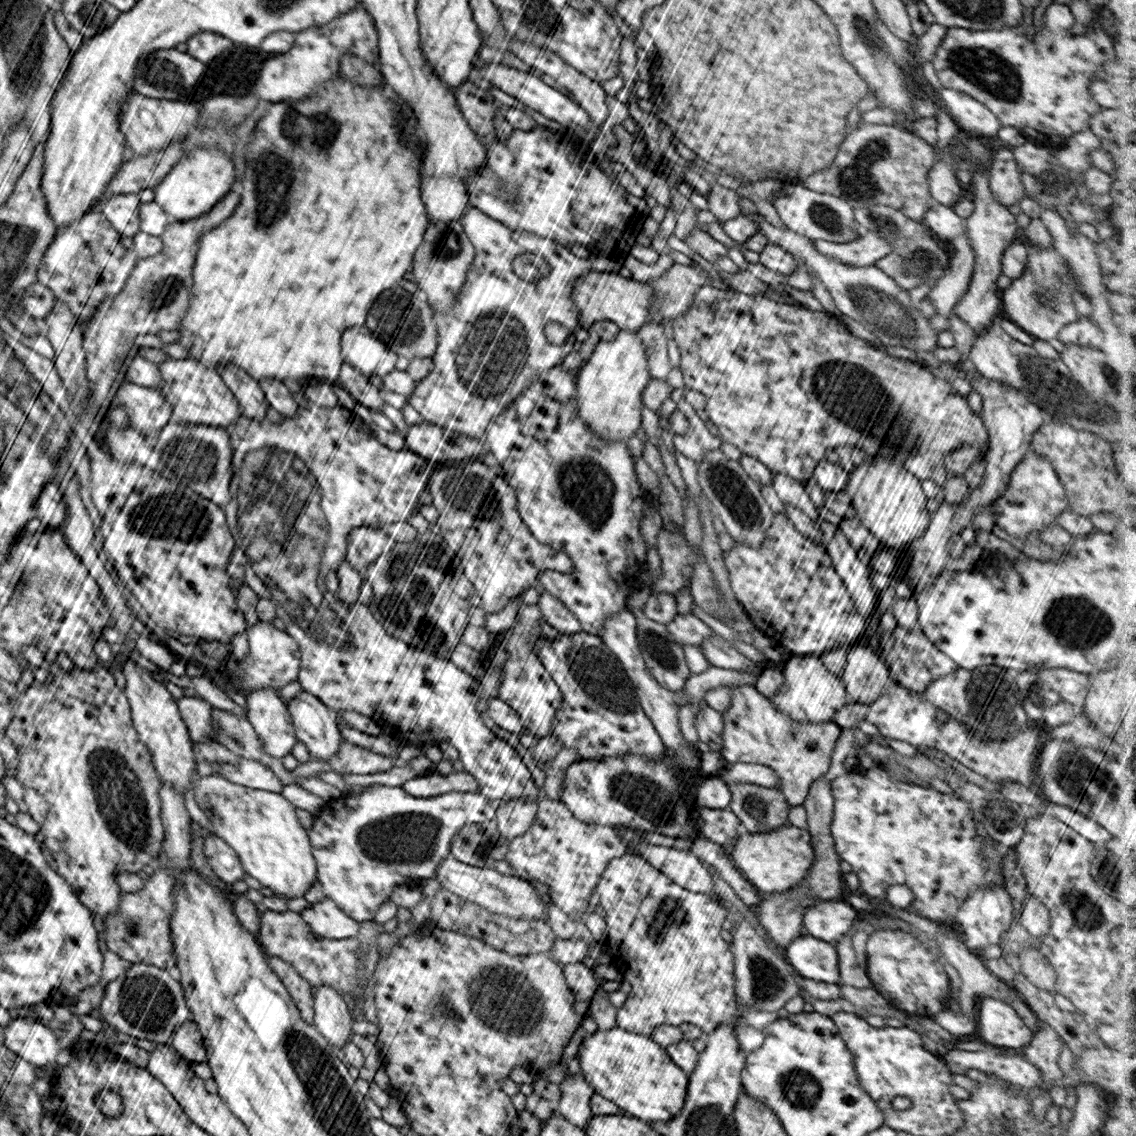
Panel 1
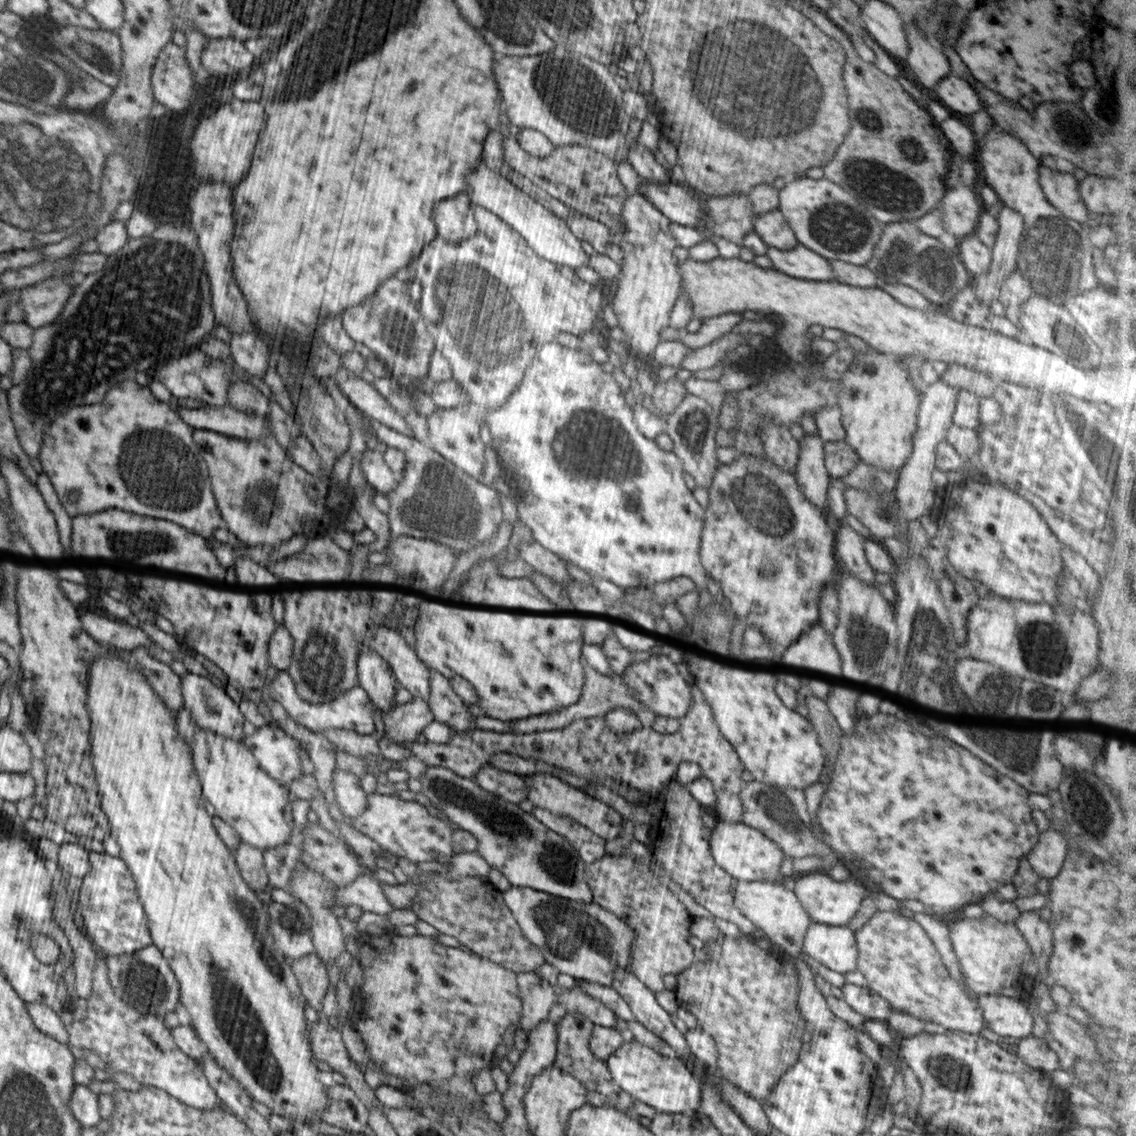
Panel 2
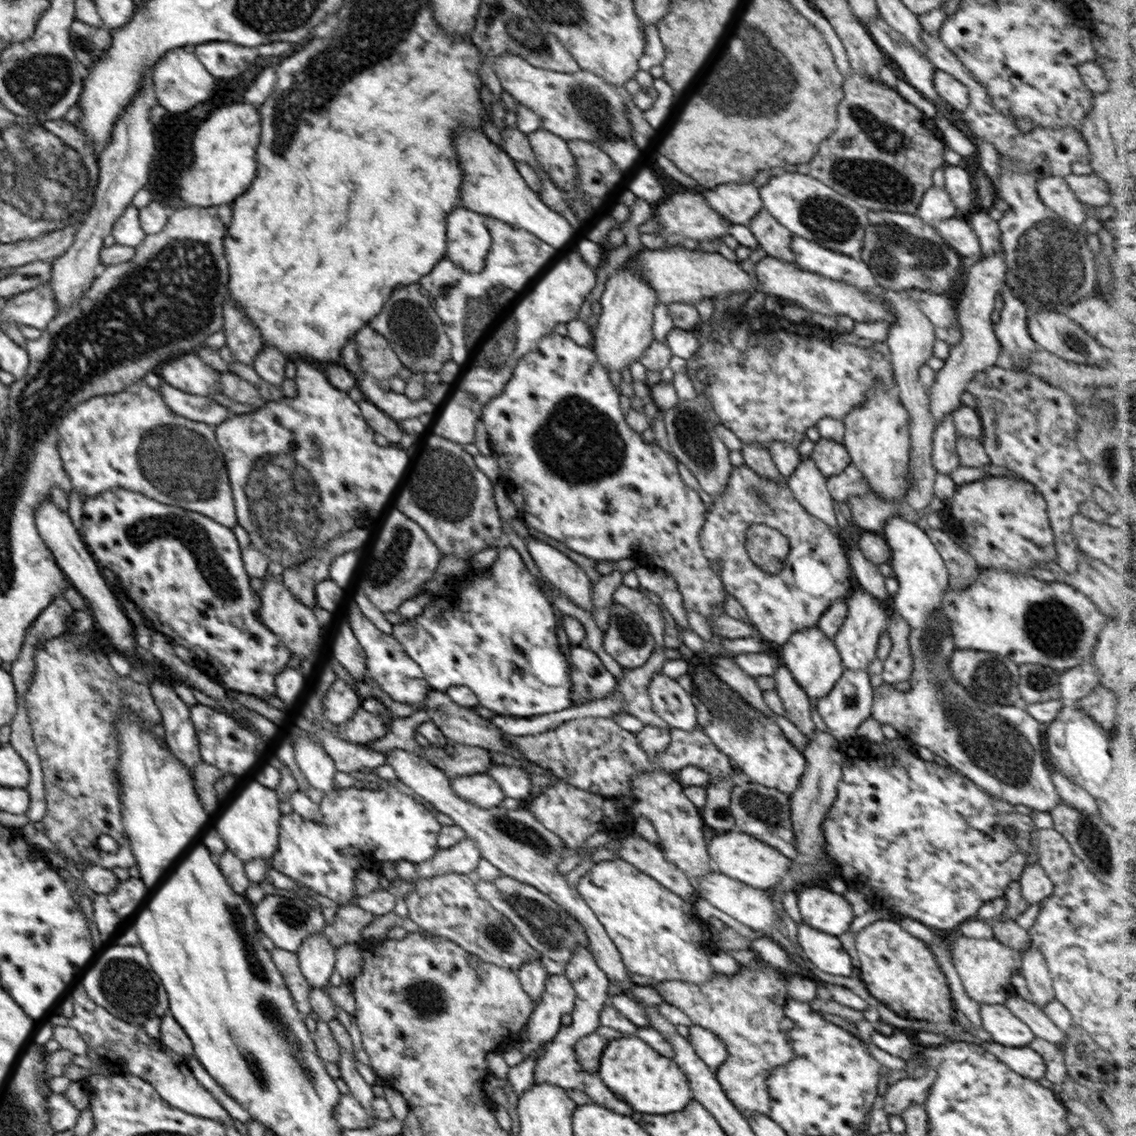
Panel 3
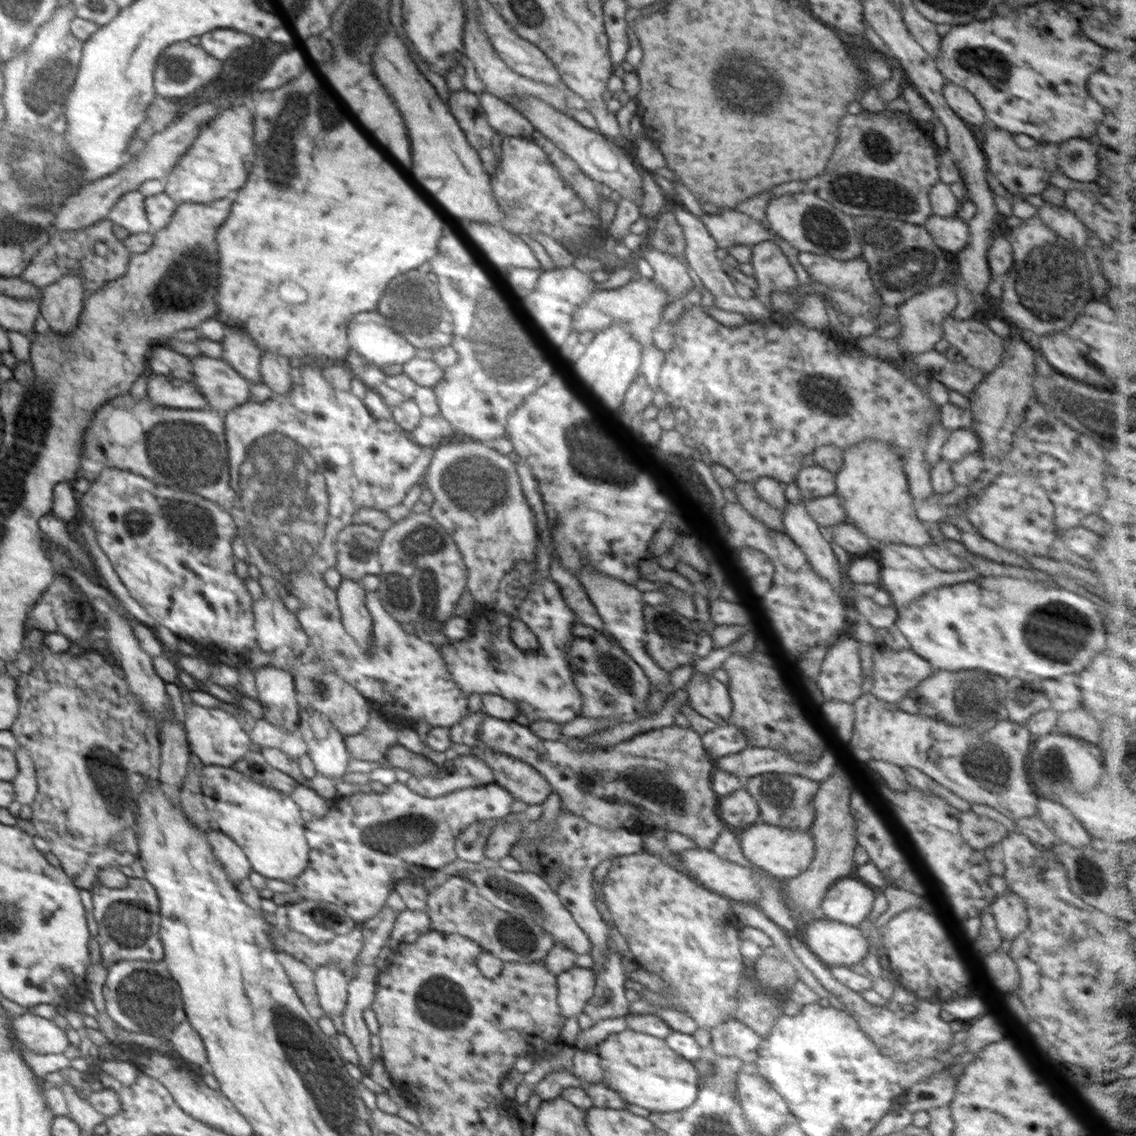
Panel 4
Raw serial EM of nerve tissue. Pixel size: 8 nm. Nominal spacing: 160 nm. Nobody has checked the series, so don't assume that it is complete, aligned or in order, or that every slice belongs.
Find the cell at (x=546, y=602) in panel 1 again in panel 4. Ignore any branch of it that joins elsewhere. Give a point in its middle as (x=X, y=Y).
(x=571, y=588)

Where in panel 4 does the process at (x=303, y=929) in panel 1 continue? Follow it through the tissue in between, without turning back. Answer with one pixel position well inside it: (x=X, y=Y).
(x=343, y=951)

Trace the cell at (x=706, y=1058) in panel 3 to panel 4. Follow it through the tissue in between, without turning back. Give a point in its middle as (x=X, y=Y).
(x=733, y=1038)

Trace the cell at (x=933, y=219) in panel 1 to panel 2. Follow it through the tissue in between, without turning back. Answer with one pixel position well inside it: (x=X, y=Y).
(x=977, y=259)

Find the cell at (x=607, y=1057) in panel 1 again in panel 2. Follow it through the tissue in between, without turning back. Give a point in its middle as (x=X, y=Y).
(x=663, y=1082)

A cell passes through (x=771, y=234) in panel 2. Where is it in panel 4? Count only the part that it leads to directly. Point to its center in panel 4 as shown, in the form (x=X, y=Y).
(x=775, y=275)

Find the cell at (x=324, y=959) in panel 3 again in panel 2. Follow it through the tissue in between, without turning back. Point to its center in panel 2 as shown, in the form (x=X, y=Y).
(x=313, y=891)

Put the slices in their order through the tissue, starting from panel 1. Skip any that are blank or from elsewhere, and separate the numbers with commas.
1, 4, 3, 2

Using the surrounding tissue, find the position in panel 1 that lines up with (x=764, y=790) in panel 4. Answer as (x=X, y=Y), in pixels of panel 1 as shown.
(x=745, y=804)

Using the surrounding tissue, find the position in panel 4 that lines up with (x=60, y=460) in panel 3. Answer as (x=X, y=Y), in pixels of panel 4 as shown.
(x=58, y=451)

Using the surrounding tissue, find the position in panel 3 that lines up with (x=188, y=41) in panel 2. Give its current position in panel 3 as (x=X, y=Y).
(x=194, y=40)

